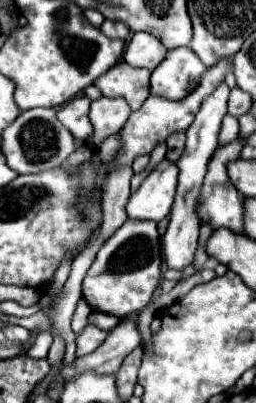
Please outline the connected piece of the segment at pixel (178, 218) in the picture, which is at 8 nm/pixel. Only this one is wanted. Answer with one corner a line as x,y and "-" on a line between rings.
221,83
211,95
207,95
201,103
199,113
195,115
195,121
187,129
187,147
177,161
179,167
179,185
177,185
177,195
171,211
171,221
167,227
167,233
163,235
163,255
167,261
169,269
185,269
187,265
193,263
193,255
197,249
197,239
199,239
199,219
197,219
197,197
203,185
203,177
207,173
207,163
211,155
215,153
219,145
219,131
221,131
221,121
223,115
227,113
227,97
229,97
229,87

